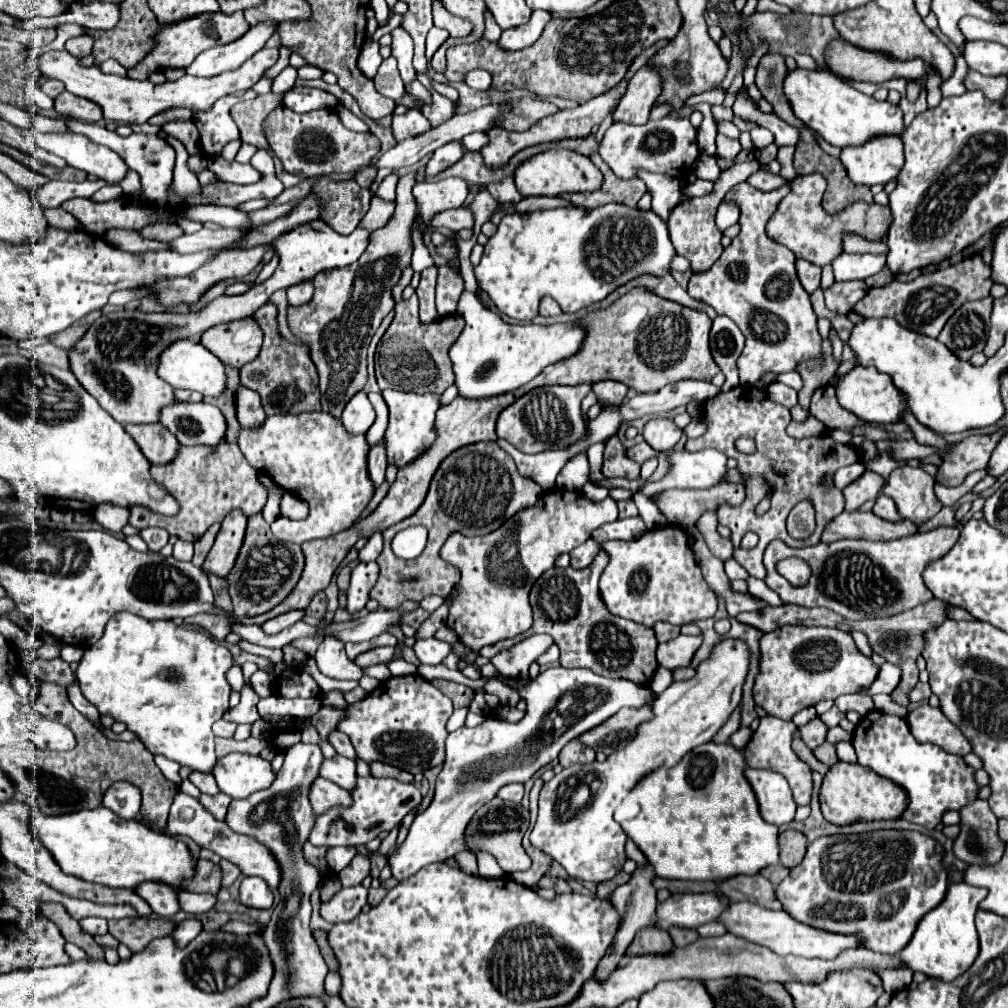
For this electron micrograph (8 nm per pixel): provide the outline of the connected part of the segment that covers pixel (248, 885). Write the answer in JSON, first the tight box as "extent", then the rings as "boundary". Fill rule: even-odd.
{"extent":[240,878,274,908],"boundary":[[[244,878],[240,884],[240,902],[250,908],[272,908],[274,896],[262,878]]]}

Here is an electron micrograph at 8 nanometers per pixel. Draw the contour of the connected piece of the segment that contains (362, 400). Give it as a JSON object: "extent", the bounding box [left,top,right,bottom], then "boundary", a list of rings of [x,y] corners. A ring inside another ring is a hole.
{"extent":[342,392,374,434],"boundary":[[[358,392],[344,408],[342,424],[350,434],[366,434],[368,428],[374,424],[374,408],[364,392]]]}

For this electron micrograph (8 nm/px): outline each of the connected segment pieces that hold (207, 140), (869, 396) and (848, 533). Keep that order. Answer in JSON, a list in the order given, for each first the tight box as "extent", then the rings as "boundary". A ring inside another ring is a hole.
[{"extent":[194,96,240,156],"boundary":[[[224,96],[214,102],[206,112],[194,112],[194,124],[200,130],[202,150],[208,156],[218,156],[230,140],[238,140],[240,132],[230,116],[230,108],[236,104],[234,96]]]},{"extent":[834,364,906,424],"boundary":[[[858,364],[850,372],[838,376],[834,382],[834,388],[836,388],[836,398],[838,398],[840,406],[870,424],[900,422],[900,412],[906,410],[902,392],[898,392],[898,388],[892,384],[890,376],[876,372],[876,368],[866,368],[866,366]]]},{"extent":[822,512,918,542],"boundary":[[[842,512],[822,532],[822,542],[836,542],[842,538],[864,538],[864,540],[894,540],[902,536],[916,534],[918,526],[910,520],[886,522],[872,512]]]}]

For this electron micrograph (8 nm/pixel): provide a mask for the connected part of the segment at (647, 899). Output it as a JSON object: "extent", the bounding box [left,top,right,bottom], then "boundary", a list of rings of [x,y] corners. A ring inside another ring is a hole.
{"extent":[596,864,656,982],"boundary":[[[650,864],[636,866],[636,870],[632,872],[632,878],[630,878],[626,884],[618,886],[618,888],[612,892],[610,900],[614,902],[614,908],[620,912],[622,922],[620,922],[620,928],[618,928],[618,932],[616,932],[616,936],[614,936],[612,946],[608,948],[606,956],[600,960],[600,964],[598,964],[598,968],[596,968],[598,982],[606,980],[606,978],[614,972],[614,968],[618,968],[618,962],[620,962],[620,958],[624,956],[624,952],[626,952],[626,948],[630,946],[630,942],[634,940],[636,932],[638,932],[640,928],[644,928],[644,926],[650,924],[650,920],[652,920],[652,916],[654,916],[654,910],[656,910],[656,888],[652,886],[652,880],[654,880],[654,878],[656,878],[656,874],[654,874],[654,868],[650,868]]]}

